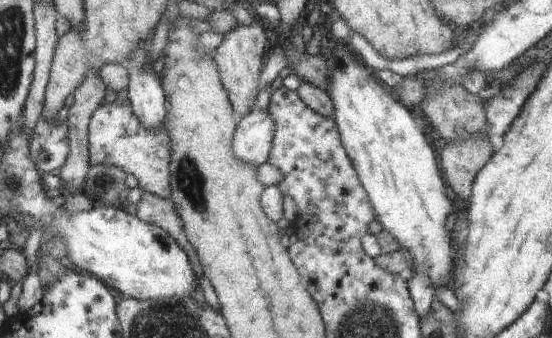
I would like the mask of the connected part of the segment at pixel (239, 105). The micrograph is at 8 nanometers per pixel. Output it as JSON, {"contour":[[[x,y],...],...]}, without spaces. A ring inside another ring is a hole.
{"contour":[[[257,18],[249,26],[238,23],[233,31],[223,35],[223,42],[212,54],[212,60],[217,66],[221,85],[227,92],[233,111],[240,118],[245,117],[257,108],[255,104],[257,95],[255,94],[257,94],[260,73],[265,66],[268,53],[266,31],[265,24]]]}

